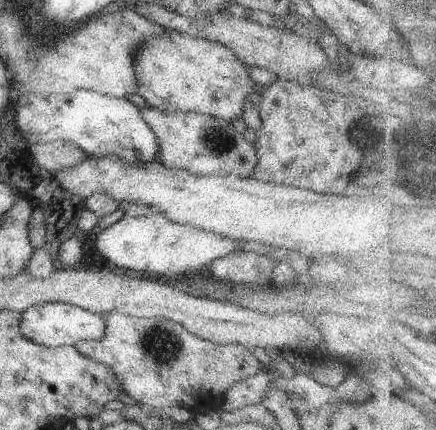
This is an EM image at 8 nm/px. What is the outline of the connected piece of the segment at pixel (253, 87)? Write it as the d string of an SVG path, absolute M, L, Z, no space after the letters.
M165 31L143 41L132 58L136 84L139 96L142 96L149 106L163 112L193 111L210 117L233 122L242 118L244 102L253 96L261 97L263 89L251 78L249 66L242 63L226 46L177 31Z

